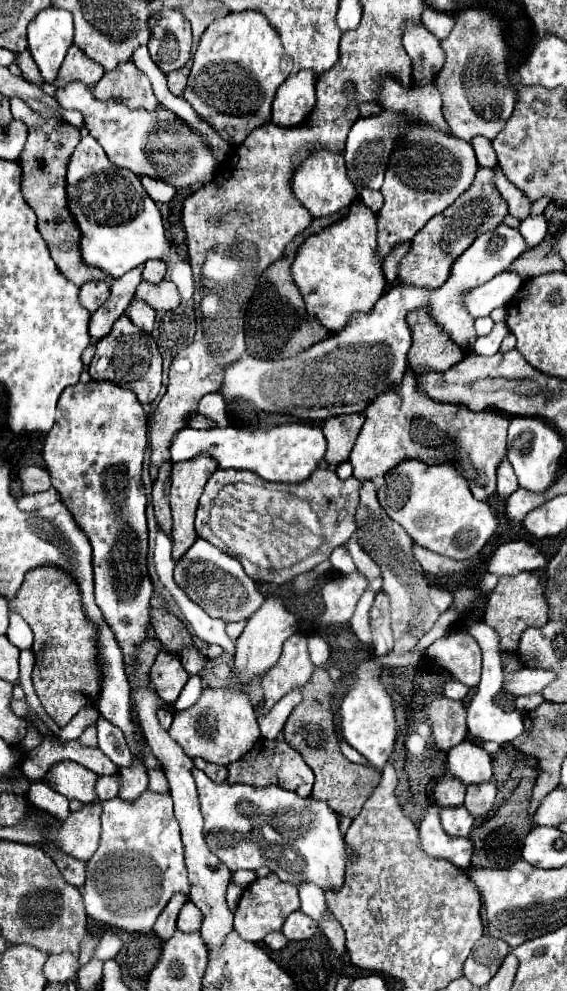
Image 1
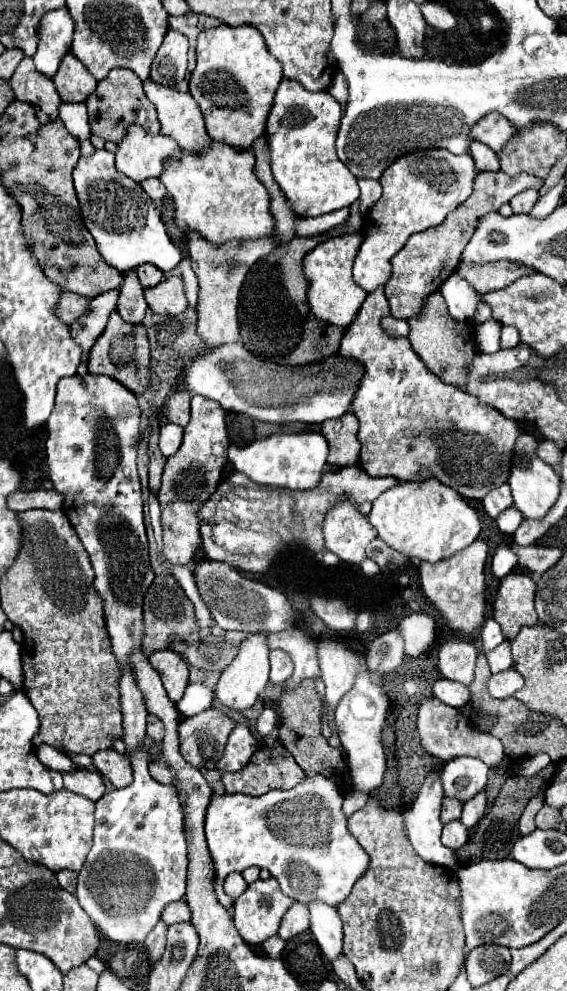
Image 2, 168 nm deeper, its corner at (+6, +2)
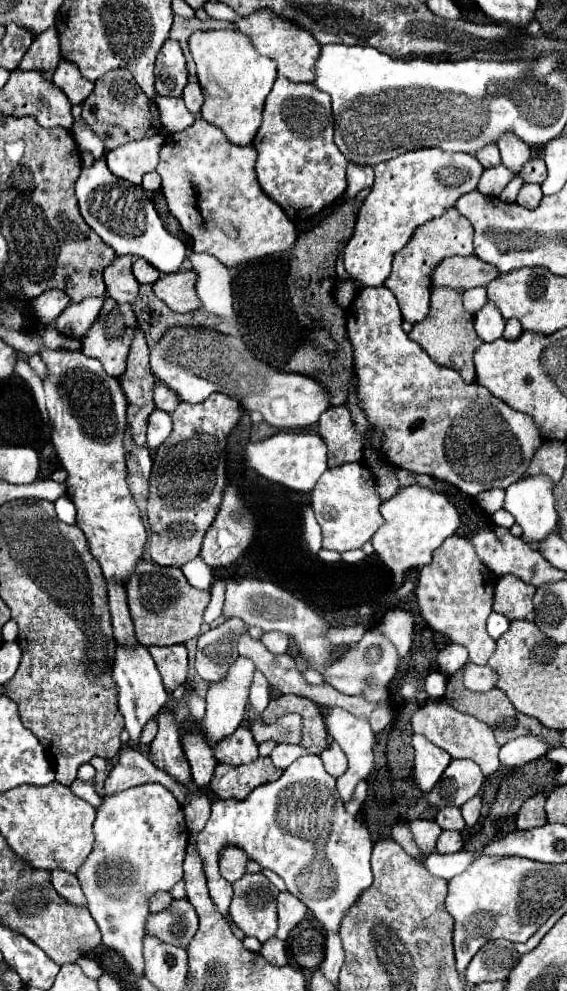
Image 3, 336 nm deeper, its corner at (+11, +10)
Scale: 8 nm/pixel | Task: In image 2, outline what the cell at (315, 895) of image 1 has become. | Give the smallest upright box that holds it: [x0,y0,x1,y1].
[310,903,342,963]

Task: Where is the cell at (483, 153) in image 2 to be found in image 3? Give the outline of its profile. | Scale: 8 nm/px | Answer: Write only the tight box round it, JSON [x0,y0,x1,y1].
[475,145,501,169]

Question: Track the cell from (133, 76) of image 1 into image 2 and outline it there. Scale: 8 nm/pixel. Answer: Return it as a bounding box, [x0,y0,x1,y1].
[86,69,160,143]

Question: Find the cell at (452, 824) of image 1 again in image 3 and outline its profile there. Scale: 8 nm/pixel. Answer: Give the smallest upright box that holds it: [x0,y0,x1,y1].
[437,831,463,853]

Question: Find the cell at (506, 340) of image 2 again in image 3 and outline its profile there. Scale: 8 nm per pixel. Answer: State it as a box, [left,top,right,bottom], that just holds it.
[503,319,521,339]

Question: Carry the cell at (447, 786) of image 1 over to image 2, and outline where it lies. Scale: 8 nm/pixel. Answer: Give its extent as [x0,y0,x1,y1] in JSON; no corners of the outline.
[442,799,462,823]

